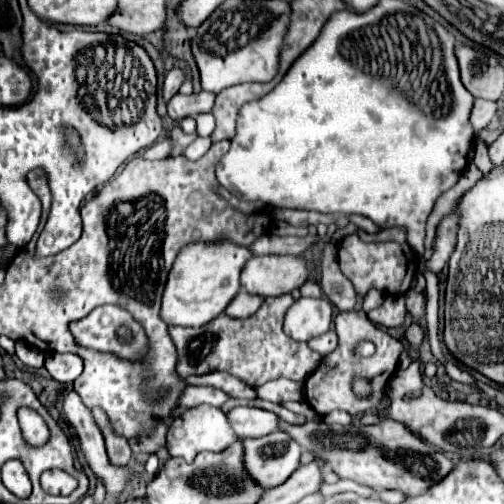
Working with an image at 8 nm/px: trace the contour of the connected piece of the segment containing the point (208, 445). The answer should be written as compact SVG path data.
M192 407L184 415L176 417L172 427L168 429L168 453L172 457L180 457L190 463L202 451L224 451L230 447L238 435L234 433L226 413L218 407Z

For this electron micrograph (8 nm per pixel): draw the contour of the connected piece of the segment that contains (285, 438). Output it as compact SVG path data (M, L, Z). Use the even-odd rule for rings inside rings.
M286 431L266 435L262 439L246 439L246 465L250 467L250 475L254 475L258 483L266 483L266 487L276 487L286 481L298 469L300 455L302 447L298 447L298 443L294 443Z

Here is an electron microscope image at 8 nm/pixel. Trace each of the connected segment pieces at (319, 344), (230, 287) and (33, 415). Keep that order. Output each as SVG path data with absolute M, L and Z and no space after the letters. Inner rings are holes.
M328 331L326 335L316 337L316 339L308 341L308 343L310 343L310 347L314 347L314 351L318 351L322 357L326 357L338 347L338 335L336 335L336 331Z
M232 241L220 243L192 243L178 253L174 267L170 269L164 297L162 297L162 319L168 325L182 327L202 327L216 315L224 313L230 301L240 291L240 273L242 267L254 257L248 247L240 247Z
M24 409L24 411L18 411L18 419L20 419L20 429L22 429L22 435L26 439L28 445L32 447L42 447L48 439L50 439L50 429L48 429L48 423L32 409Z

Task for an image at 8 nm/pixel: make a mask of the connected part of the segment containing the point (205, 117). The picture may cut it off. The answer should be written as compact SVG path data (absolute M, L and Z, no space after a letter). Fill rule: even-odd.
M202 113L196 117L196 123L198 123L198 135L200 137L208 137L212 131L214 131L214 125L216 125L216 119L212 113Z

